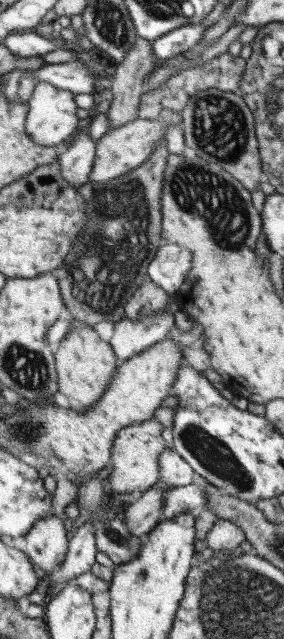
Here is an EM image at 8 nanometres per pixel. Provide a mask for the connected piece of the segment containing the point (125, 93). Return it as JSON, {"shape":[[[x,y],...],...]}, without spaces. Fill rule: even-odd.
{"shape":[[[138,37],[135,39],[135,43],[131,44],[133,44],[133,47],[129,47],[127,49],[127,55],[123,55],[121,63],[116,64],[112,80],[110,81],[113,100],[107,112],[105,112],[105,115],[107,115],[107,127],[109,127],[105,133],[109,133],[111,129],[115,129],[115,127],[125,125],[125,123],[137,119],[137,107],[144,93],[143,86],[145,85],[146,78],[159,63],[159,60],[153,57],[151,42]]]}

